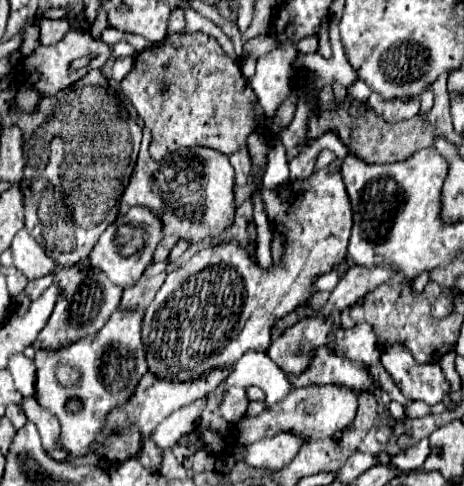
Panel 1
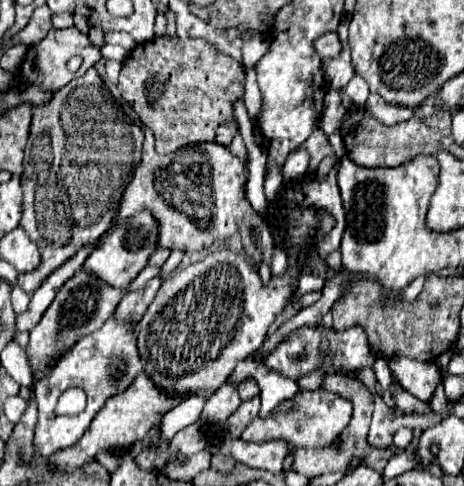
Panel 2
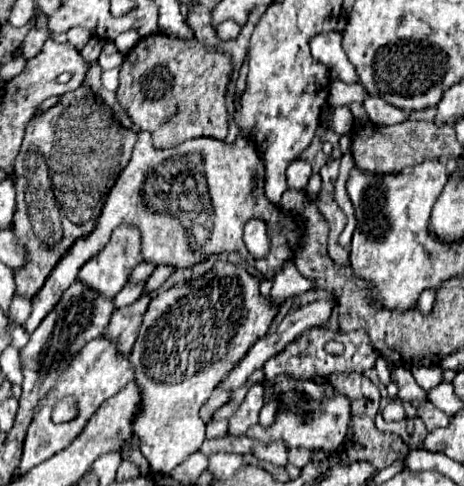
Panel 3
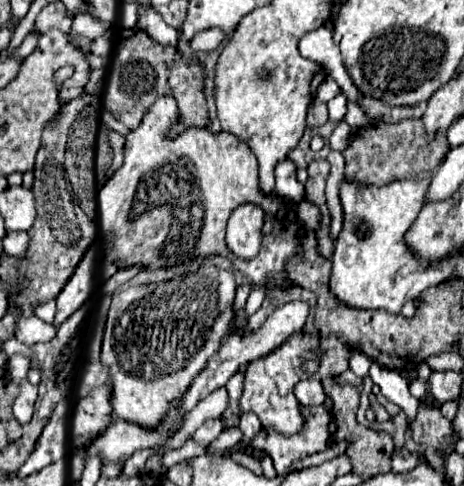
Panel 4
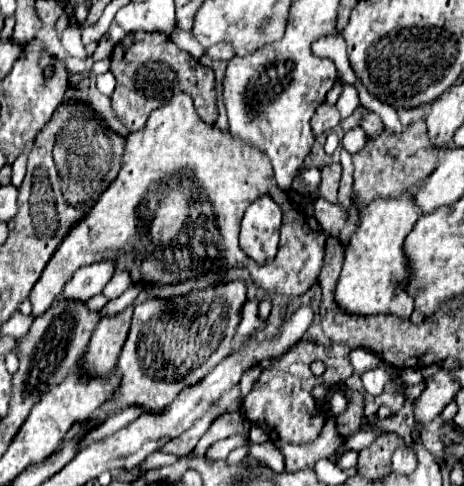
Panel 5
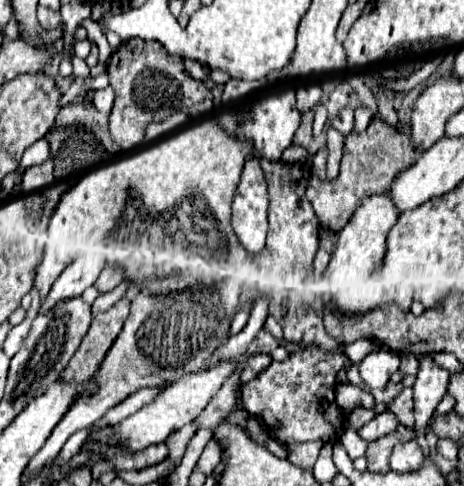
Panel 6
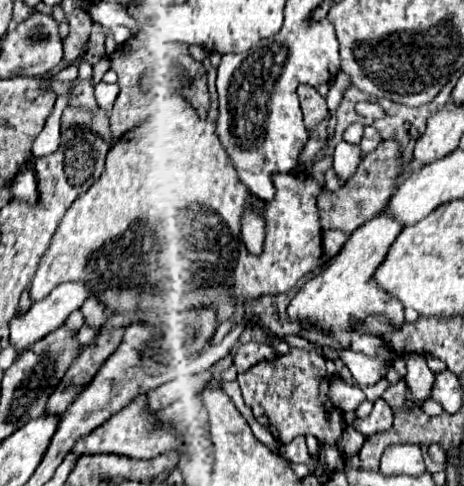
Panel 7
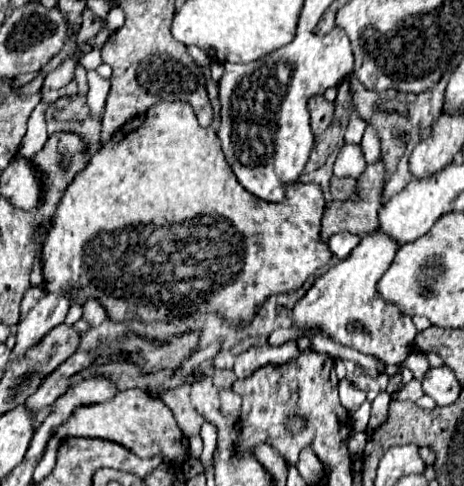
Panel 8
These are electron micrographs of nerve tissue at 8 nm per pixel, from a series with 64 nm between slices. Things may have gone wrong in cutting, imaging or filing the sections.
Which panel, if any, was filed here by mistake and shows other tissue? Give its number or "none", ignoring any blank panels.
none

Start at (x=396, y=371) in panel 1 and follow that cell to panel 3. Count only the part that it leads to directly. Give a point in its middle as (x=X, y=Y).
(x=426, y=377)

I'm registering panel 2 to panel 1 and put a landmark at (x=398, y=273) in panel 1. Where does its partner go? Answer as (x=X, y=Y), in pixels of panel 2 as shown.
(x=394, y=272)

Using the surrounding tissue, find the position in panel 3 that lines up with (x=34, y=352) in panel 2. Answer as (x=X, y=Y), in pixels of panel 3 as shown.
(x=35, y=360)

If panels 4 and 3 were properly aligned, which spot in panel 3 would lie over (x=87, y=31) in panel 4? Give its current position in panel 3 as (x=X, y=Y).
(x=75, y=40)

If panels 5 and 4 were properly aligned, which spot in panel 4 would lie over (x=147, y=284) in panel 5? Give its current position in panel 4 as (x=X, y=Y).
(x=123, y=281)

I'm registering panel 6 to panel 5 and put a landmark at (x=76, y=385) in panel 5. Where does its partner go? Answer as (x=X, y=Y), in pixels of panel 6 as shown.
(x=78, y=376)

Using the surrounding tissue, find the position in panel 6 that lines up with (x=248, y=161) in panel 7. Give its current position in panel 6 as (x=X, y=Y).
(x=244, y=147)

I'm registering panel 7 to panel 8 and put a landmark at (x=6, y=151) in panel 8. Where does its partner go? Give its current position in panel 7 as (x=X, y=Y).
(x=22, y=154)

